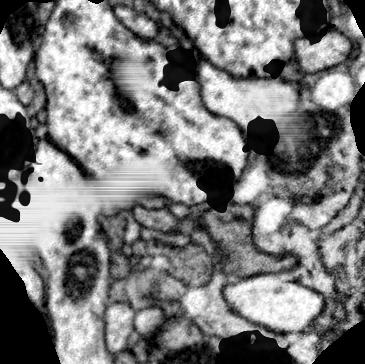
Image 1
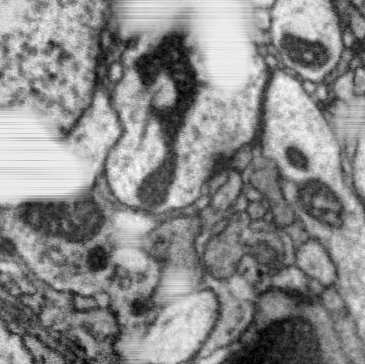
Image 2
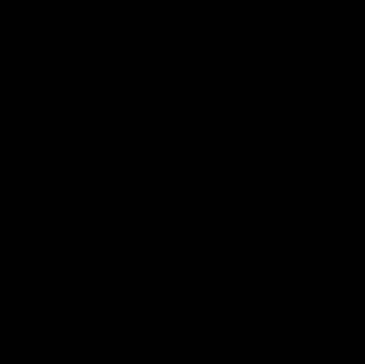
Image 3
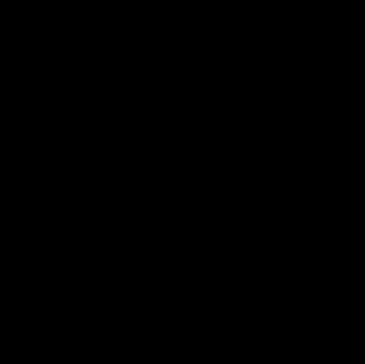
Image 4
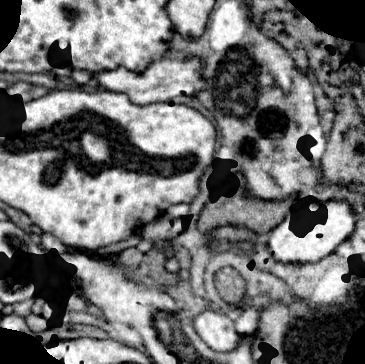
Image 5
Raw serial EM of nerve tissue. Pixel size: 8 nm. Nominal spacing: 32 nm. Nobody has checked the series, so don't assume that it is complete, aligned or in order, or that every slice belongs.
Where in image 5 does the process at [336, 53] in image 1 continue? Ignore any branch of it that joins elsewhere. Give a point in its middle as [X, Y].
[189, 10]

